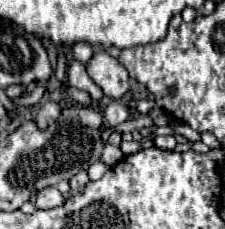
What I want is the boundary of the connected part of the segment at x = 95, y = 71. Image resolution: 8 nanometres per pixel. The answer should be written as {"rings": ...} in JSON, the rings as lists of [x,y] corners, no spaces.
{"rings":[[[96,49],[92,59],[86,63],[86,71],[88,71],[90,79],[110,99],[122,99],[130,91],[128,71],[124,71],[124,67],[118,63],[118,59],[110,57],[102,49]]]}

